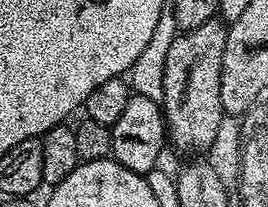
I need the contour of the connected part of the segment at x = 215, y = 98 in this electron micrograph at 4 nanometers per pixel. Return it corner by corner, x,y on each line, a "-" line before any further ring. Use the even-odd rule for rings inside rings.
220,18
207,21
190,31
181,31
171,42
163,70
160,102
167,128
167,139
181,151
208,152
225,110
221,104
223,49
227,49
228,26

